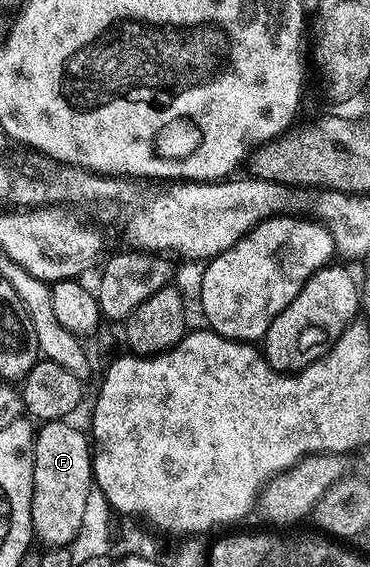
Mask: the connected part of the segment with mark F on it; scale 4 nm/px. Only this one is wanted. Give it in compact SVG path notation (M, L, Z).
M69 420L48 421L37 426L34 434L34 490L32 491L32 527L34 536L46 547L68 547L77 532L87 524L86 508L94 479L92 441Z

